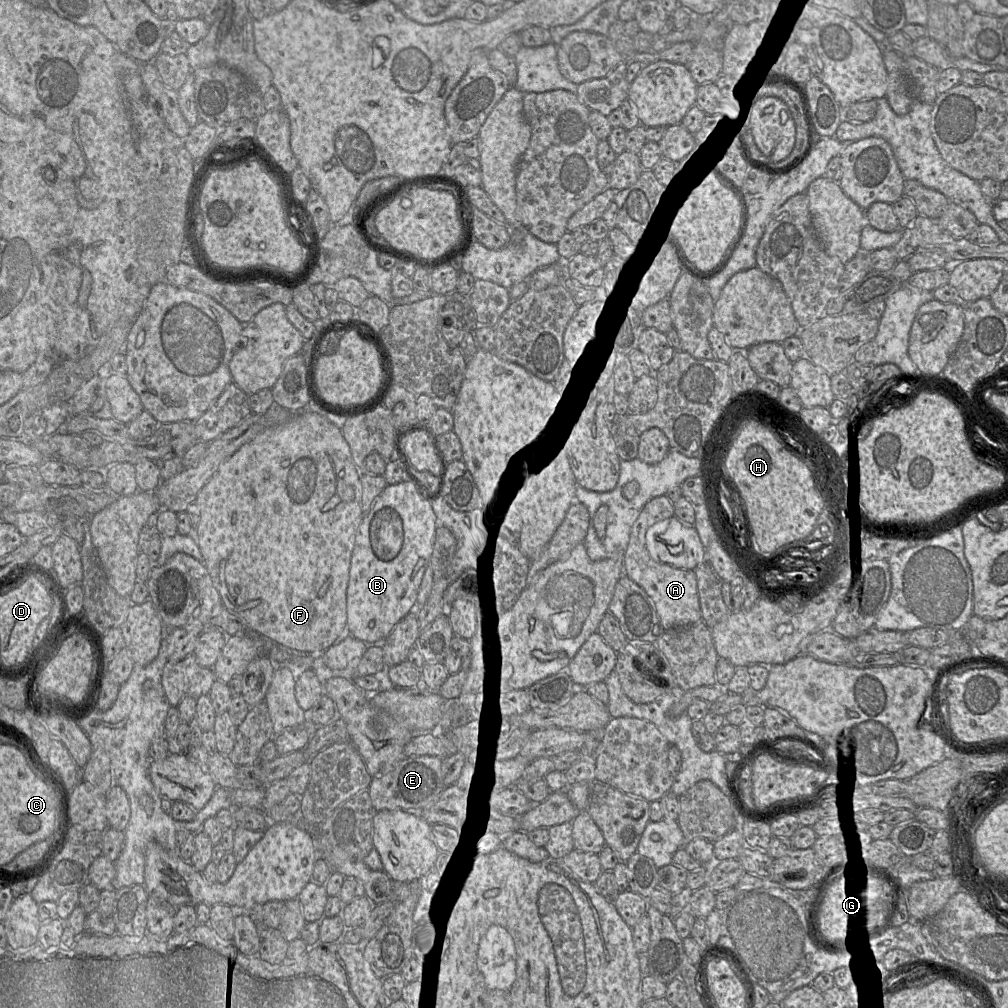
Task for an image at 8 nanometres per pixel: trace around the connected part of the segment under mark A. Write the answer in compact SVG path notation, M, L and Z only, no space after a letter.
M666 495L648 501L631 528L629 543L623 555L624 574L642 587L652 599L665 631L684 628L702 620L695 571L658 563L646 548L645 535L648 528L673 516L674 505Z

